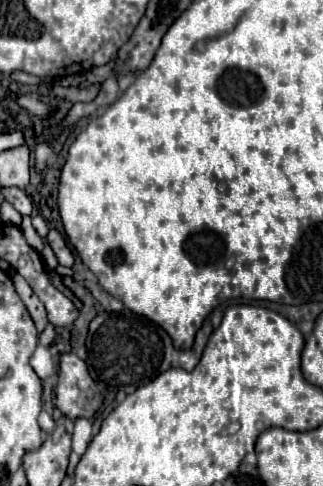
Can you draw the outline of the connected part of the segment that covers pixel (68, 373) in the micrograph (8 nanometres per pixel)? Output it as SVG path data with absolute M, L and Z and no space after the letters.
M76 353L60 355L60 377L56 385L56 407L70 419L94 417L102 405L102 395L88 373L86 363Z

